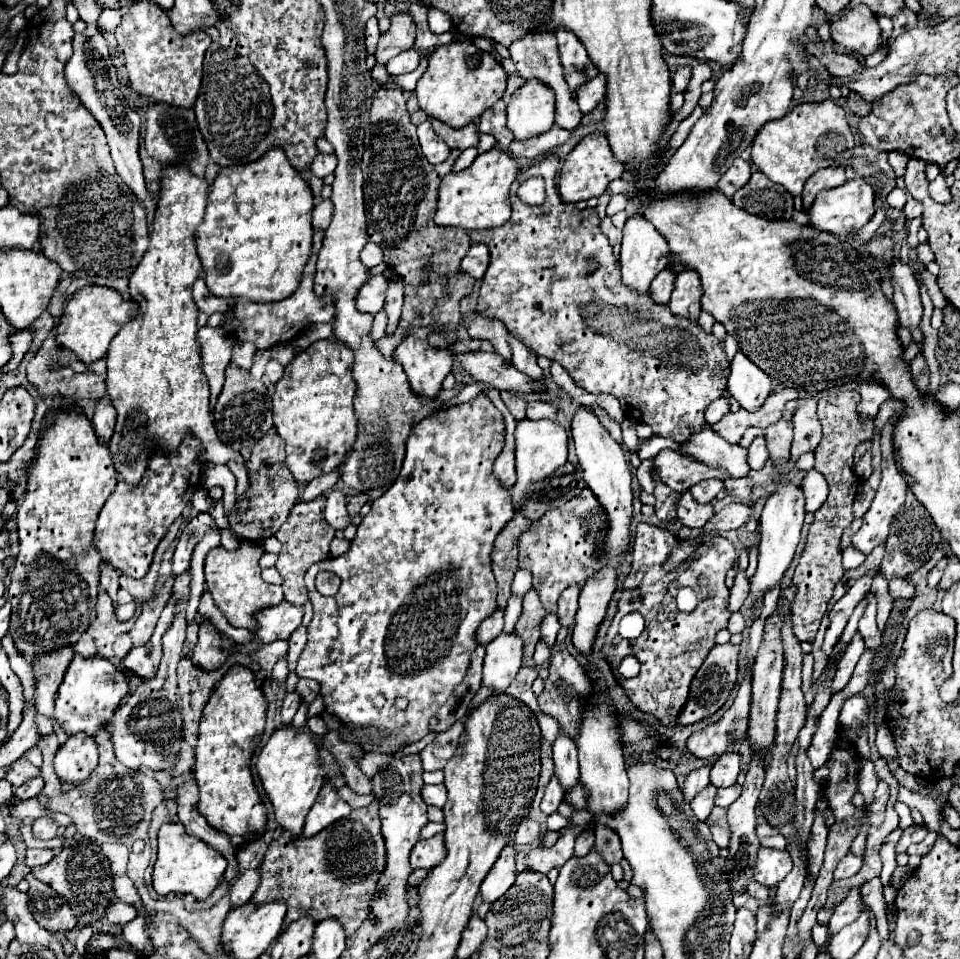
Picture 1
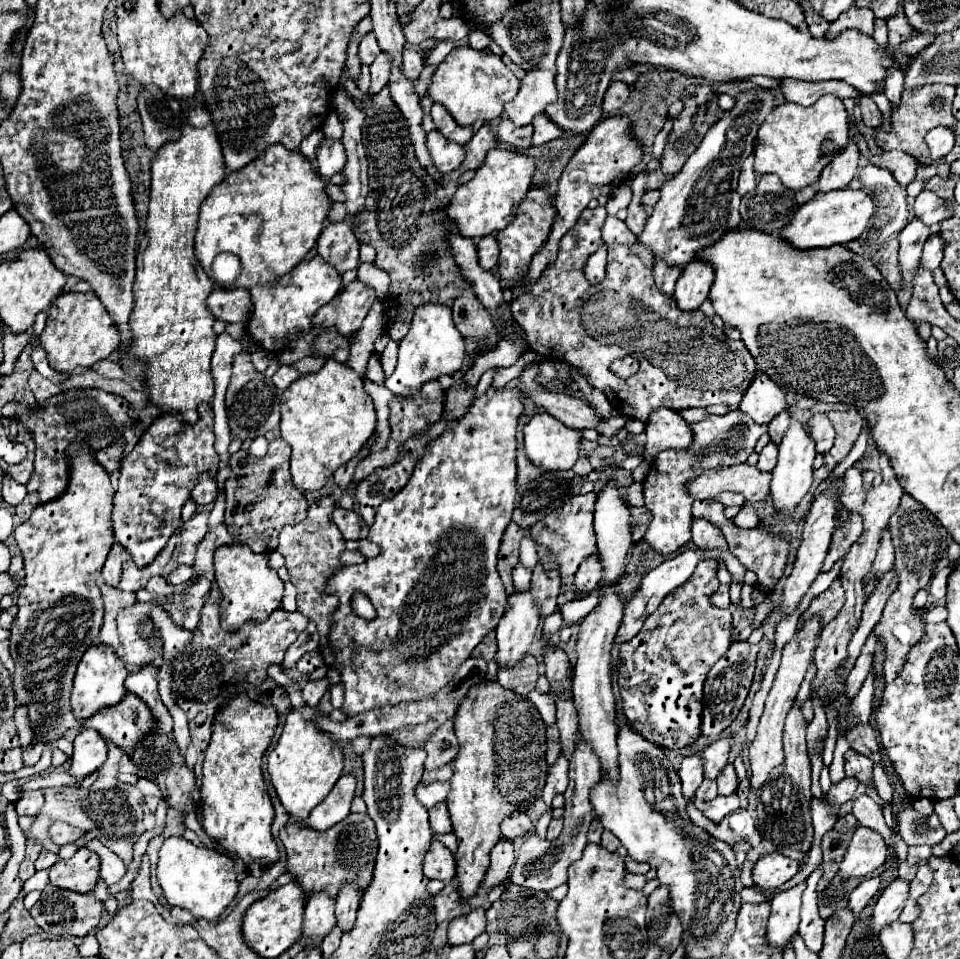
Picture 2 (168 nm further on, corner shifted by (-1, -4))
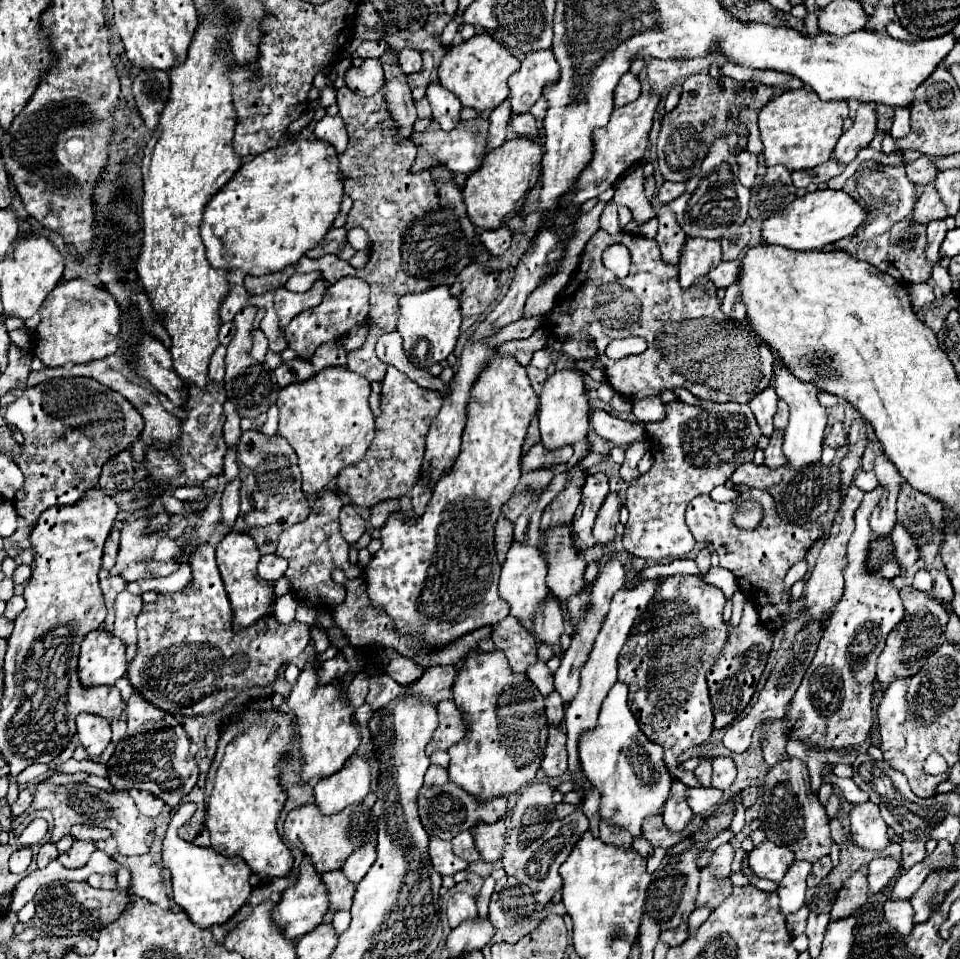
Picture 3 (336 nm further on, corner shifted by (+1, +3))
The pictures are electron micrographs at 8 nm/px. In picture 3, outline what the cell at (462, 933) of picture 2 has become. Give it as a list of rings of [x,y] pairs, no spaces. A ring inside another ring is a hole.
[[[455,894],[447,906],[447,918],[449,918],[451,928],[457,928],[465,920],[477,918],[475,898],[469,894]]]

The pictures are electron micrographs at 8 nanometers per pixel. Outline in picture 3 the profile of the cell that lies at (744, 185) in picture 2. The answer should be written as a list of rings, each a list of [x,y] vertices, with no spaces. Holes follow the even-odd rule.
[[[743,150],[737,154],[737,164],[739,164],[739,180],[743,186],[751,188],[755,174],[757,174],[757,156],[751,154],[749,150]]]

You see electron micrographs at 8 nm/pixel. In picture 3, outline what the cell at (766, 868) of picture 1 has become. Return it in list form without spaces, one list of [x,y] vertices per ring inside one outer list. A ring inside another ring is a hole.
[[[763,842],[755,846],[755,850],[749,854],[751,870],[759,878],[767,878],[777,884],[787,874],[793,860],[795,860],[795,854],[791,850],[785,850],[785,846],[777,846],[773,842]]]

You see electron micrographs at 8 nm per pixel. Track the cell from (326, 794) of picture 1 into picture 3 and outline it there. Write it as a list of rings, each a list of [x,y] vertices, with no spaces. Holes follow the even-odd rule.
[[[353,754],[337,774],[317,782],[313,788],[315,806],[327,816],[339,814],[367,796],[369,780],[369,764]]]

